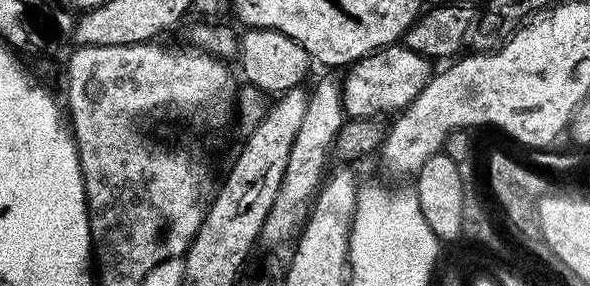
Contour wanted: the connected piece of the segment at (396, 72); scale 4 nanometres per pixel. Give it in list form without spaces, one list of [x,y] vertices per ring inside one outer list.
[[[402,43],[381,48],[361,59],[342,79],[343,108],[350,119],[376,119],[387,112],[404,111],[428,84],[433,75],[432,63],[425,56],[409,50]]]

